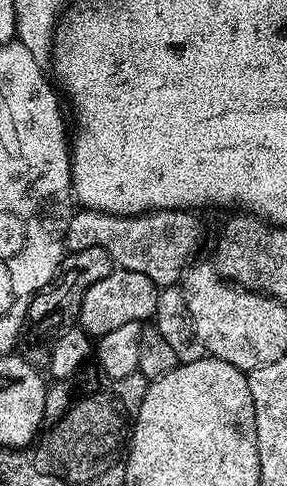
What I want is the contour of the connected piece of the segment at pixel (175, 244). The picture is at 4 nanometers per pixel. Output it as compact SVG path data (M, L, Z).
M82 208L70 215L66 248L70 252L84 248L104 248L115 267L144 272L144 276L148 276L148 280L152 280L159 288L173 286L195 257L193 254L202 246L202 224L196 215L188 210L152 210L149 214L116 216Z

